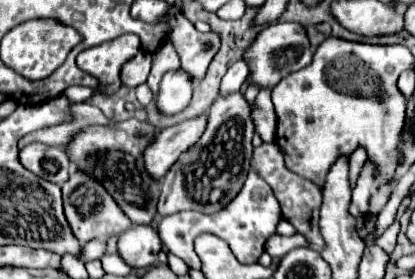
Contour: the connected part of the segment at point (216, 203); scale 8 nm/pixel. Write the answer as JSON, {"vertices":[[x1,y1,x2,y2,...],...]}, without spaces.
{"vertices":[[236,92,232,96,218,98,208,110,208,124,200,140,194,146,190,146,164,176,164,200,158,200,158,214,168,216,182,210,212,214,224,208,240,192,240,186,244,184,252,158,252,136,254,126,250,120,250,104,244,100,244,96]]}

